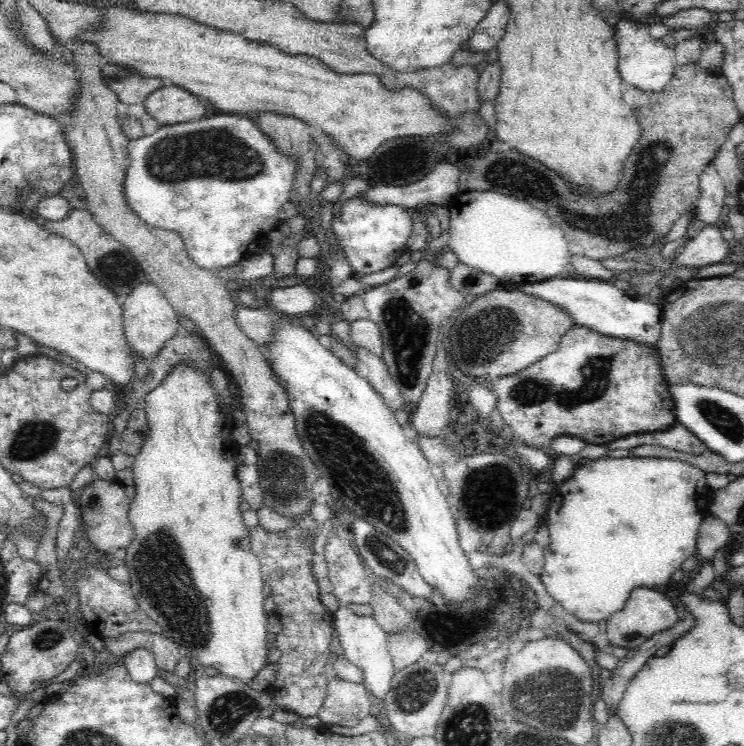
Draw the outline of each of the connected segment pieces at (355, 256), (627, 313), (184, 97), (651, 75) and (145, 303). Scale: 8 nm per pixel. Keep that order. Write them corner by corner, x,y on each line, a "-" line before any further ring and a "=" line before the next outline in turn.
356,194
344,202
339,216
332,219
336,243
345,253
354,275
372,274
390,268
407,249
412,234
412,218
401,206
369,204
=
552,278
538,284
514,286
518,292
527,296
541,298
554,307
558,307
571,318
572,325
594,330
604,337
619,338
619,340
637,342
643,346
657,348
662,328
663,311
658,301
650,302
643,297
632,296
617,289
610,281
574,280
574,278
=
166,84
146,98
140,112
162,125
202,118
206,108
184,88
=
620,18
612,21
614,41
619,55
619,72
625,85
649,92
660,92
668,85
676,72
675,50
664,45
661,40
651,38
647,24
=
150,280
133,287
122,306
124,336
128,345
132,345
132,349
139,354
138,362
143,359
150,360
157,355
161,346
176,334
176,328
179,326
178,315
168,300
163,297
159,288

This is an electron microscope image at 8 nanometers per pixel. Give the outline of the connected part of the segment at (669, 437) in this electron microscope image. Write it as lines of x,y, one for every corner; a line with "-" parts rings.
677,420
672,424
672,430
658,430
658,432
648,434
634,434
632,438
624,438
620,442
612,442
608,444
610,450
618,450
618,448
636,448
636,446
662,446
677,452
686,454
704,454
707,446
699,439
693,436
685,426
682,426

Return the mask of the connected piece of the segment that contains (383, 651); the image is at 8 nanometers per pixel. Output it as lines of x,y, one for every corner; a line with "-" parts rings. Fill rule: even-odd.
347,606
339,607
332,618
338,632
334,642
336,648
362,672
363,685
367,693
382,700
395,673
395,664
388,649
387,633
373,616
358,616

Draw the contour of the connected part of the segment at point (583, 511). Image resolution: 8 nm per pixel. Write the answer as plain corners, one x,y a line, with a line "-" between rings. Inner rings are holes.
628,456
623,458
599,458
592,461
580,462
577,469
563,483
558,484
551,492
551,502
547,513
544,515
548,531
550,531
550,545
545,548
544,569
539,575
543,586
550,595
568,614
582,622
600,623
608,619
612,613
620,612
630,597
630,592
638,588
654,588
660,584
681,581
686,575
682,568
682,562
696,556
696,540
700,525
709,515
711,492
707,487
703,470
686,464
681,460
666,458
636,458

